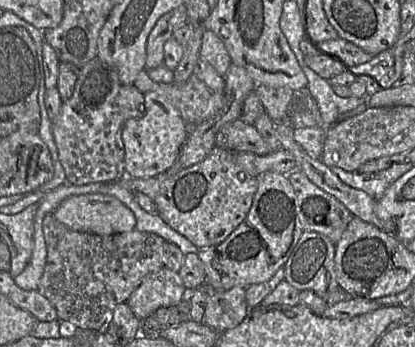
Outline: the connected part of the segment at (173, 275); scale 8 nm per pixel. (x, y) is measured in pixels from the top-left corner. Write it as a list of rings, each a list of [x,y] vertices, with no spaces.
[[[162,267],[132,292],[127,303],[134,314],[144,320],[159,308],[176,305],[188,296],[179,273]]]

